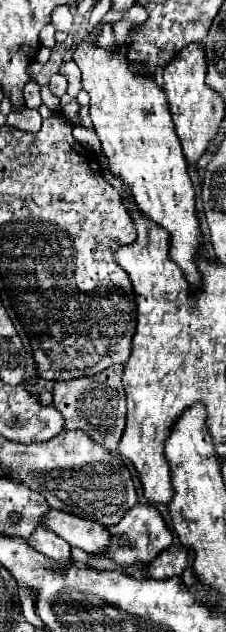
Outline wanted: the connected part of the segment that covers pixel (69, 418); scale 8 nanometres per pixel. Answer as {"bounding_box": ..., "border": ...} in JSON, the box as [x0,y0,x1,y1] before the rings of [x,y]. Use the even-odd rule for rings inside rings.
{"bounding_box":[53,365,125,453],"border":[[[113,365],[105,369],[105,373],[97,373],[93,377],[79,377],[69,381],[55,381],[53,385],[53,403],[55,409],[65,419],[65,431],[81,429],[95,443],[99,443],[105,451],[113,453],[119,445],[119,439],[125,429],[125,391],[121,385],[123,365]]]}

